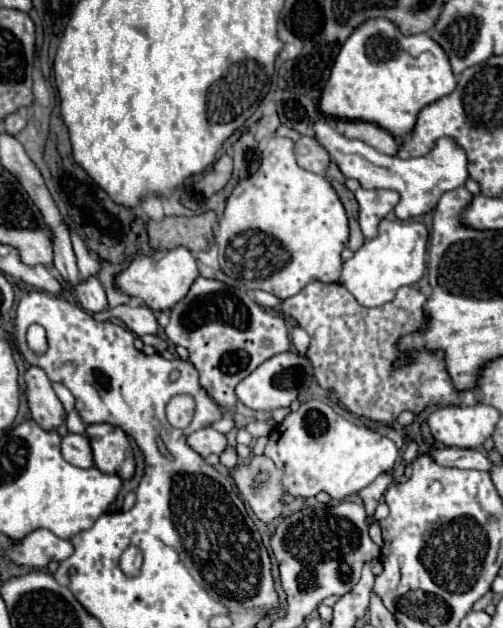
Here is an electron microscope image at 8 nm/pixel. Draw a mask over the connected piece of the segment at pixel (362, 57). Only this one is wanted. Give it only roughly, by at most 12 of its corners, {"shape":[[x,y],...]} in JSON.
{"shape":[[366,20],[320,110],[396,138],[456,78],[428,36]]}

